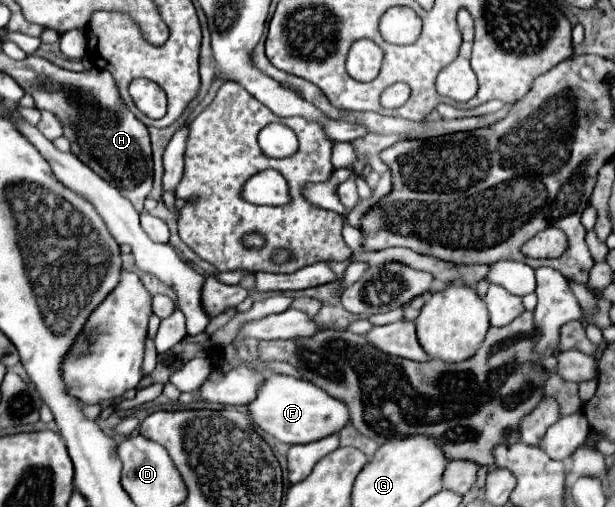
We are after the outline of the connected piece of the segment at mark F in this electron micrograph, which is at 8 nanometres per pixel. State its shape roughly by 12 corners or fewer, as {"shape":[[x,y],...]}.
{"shape":[[273,374],[249,416],[285,444],[337,434],[343,400],[307,380]]}

